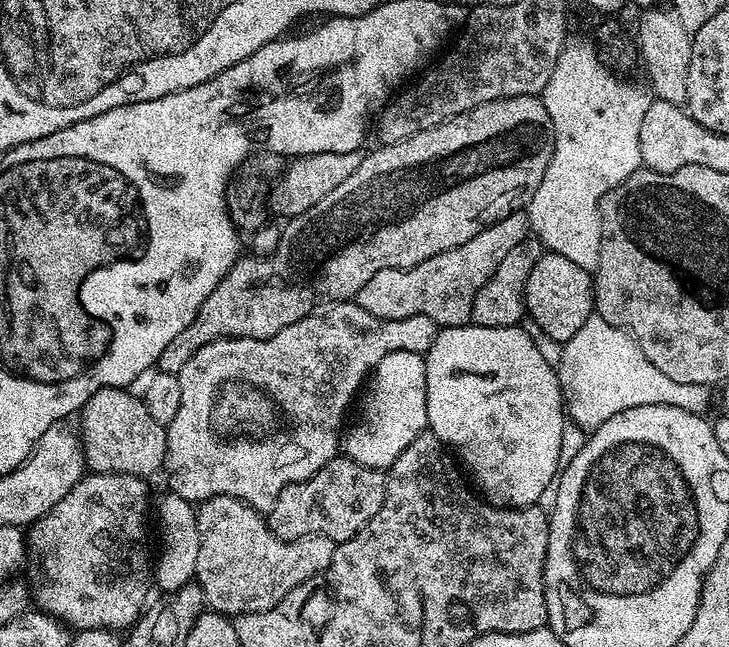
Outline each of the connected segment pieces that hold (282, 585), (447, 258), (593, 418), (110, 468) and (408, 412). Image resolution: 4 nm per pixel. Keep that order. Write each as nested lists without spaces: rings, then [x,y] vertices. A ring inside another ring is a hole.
[[[211,496],[209,500],[203,501],[195,509],[198,537],[199,537],[199,551],[198,564],[195,575],[195,583],[199,584],[200,589],[204,592],[204,603],[213,612],[222,612],[229,618],[235,618],[242,614],[250,614],[251,612],[261,612],[262,610],[270,610],[270,606],[278,606],[278,602],[282,602],[282,598],[286,598],[286,594],[290,594],[290,590],[294,590],[298,586],[302,586],[302,582],[306,582],[310,578],[319,576],[320,573],[326,571],[330,566],[330,562],[336,553],[337,541],[326,538],[325,536],[303,536],[297,540],[283,540],[278,538],[268,529],[268,521],[261,513],[253,510],[244,500],[239,500],[233,496]]]
[[[527,211],[511,212],[504,219],[495,220],[490,226],[486,226],[481,232],[474,234],[474,238],[470,238],[470,242],[462,242],[462,246],[446,250],[434,258],[426,258],[426,262],[418,262],[412,268],[378,270],[378,274],[374,274],[374,278],[370,278],[370,282],[366,282],[366,286],[362,286],[362,290],[358,290],[354,302],[358,306],[362,306],[362,310],[383,320],[425,316],[440,328],[457,328],[471,321],[474,298],[478,294],[478,290],[482,290],[482,286],[486,286],[486,282],[492,277],[494,270],[498,270],[498,262],[502,262],[502,258],[506,258],[506,254],[510,254],[510,250],[514,250],[514,246],[518,246],[518,242],[529,239],[529,236]]]
[[[595,312],[582,324],[574,338],[563,343],[558,358],[558,375],[565,395],[569,419],[593,432],[622,410],[640,405],[678,406],[687,412],[707,413],[711,387],[700,383],[680,383],[667,377],[645,354],[628,332],[618,330]]]
[[[103,388],[85,402],[78,413],[78,433],[84,450],[85,465],[92,472],[117,472],[152,478],[152,475],[163,469],[168,445],[168,433],[165,425],[154,422],[150,418],[150,410],[146,410],[143,399],[139,395],[131,396],[128,388]]]
[[[394,350],[382,358],[376,367],[368,374],[368,379],[363,385],[358,396],[358,407],[355,409],[356,421],[343,433],[342,452],[349,456],[354,462],[362,466],[370,466],[387,470],[392,467],[392,463],[418,438],[418,434],[428,428],[426,418],[426,362],[424,356],[418,352],[410,350]]]

